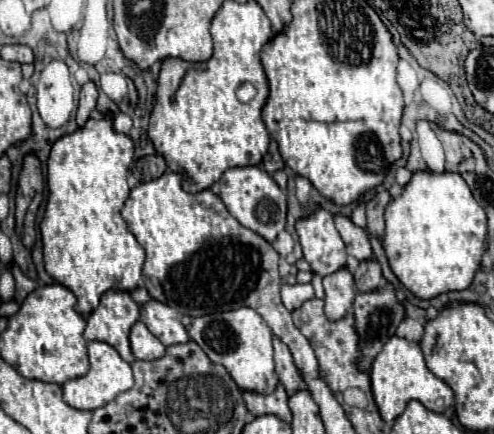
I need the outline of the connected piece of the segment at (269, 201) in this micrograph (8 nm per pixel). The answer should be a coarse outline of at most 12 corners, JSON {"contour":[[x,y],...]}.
{"contour":[[261,167],[221,175],[221,201],[273,243],[287,195]]}

